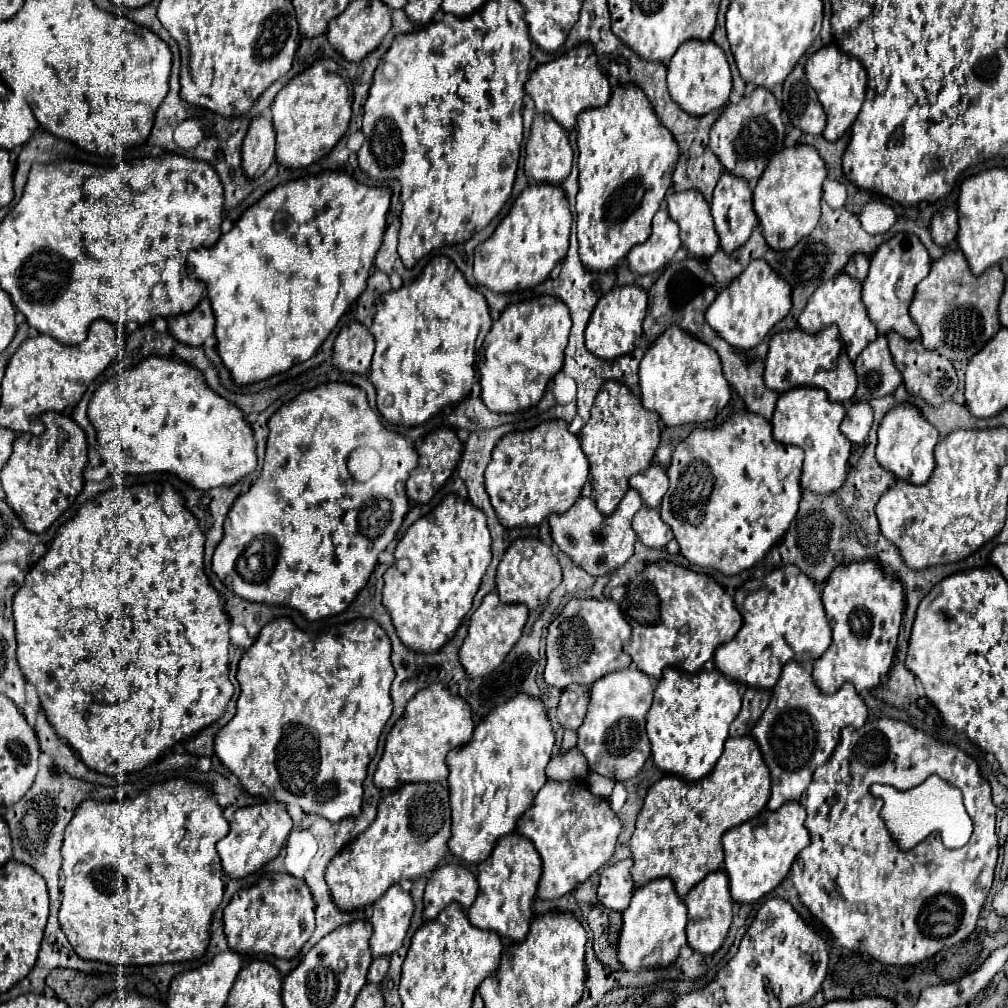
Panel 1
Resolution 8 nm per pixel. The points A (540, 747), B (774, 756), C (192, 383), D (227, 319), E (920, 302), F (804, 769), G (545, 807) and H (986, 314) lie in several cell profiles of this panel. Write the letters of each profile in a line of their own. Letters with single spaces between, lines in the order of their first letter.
A
B F
C
D
E H
G

